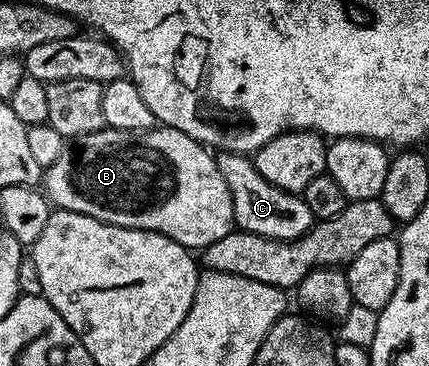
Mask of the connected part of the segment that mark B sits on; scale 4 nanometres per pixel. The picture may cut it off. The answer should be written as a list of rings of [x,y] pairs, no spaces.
[[[107,126],[99,128],[94,134],[77,136],[64,149],[61,150],[56,161],[52,165],[45,167],[42,172],[42,188],[49,201],[57,209],[65,212],[77,212],[86,214],[90,218],[98,218],[107,224],[122,226],[123,228],[141,228],[147,232],[157,232],[174,242],[178,242],[183,248],[189,250],[202,250],[210,246],[210,242],[218,242],[218,238],[226,238],[234,230],[236,219],[234,218],[234,202],[230,198],[230,190],[226,186],[226,178],[222,178],[222,170],[218,170],[216,156],[205,145],[199,144],[197,140],[186,134],[182,130],[176,130],[167,126],[157,126],[147,128],[144,132],[134,130],[122,130],[121,128],[109,128]]]

